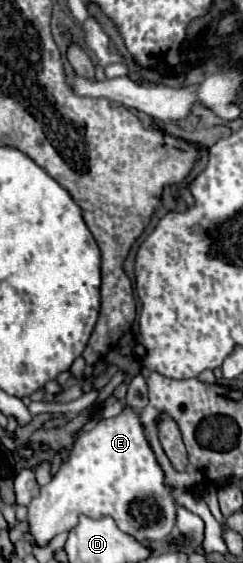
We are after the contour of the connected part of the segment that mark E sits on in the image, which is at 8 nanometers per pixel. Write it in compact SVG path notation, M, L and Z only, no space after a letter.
M123 403L123 411L119 415L101 419L93 429L81 433L75 439L73 451L69 451L69 455L61 461L51 483L41 487L39 495L29 503L29 513L27 513L29 531L35 535L37 545L47 545L51 537L69 531L71 527L77 525L79 515L85 515L91 519L111 517L123 533L129 533L143 545L151 541L163 541L171 535L175 527L175 517L177 517L175 493L177 491L165 483L165 473L157 463L153 447L149 445L149 439L145 435L145 425L141 423L141 409Z

